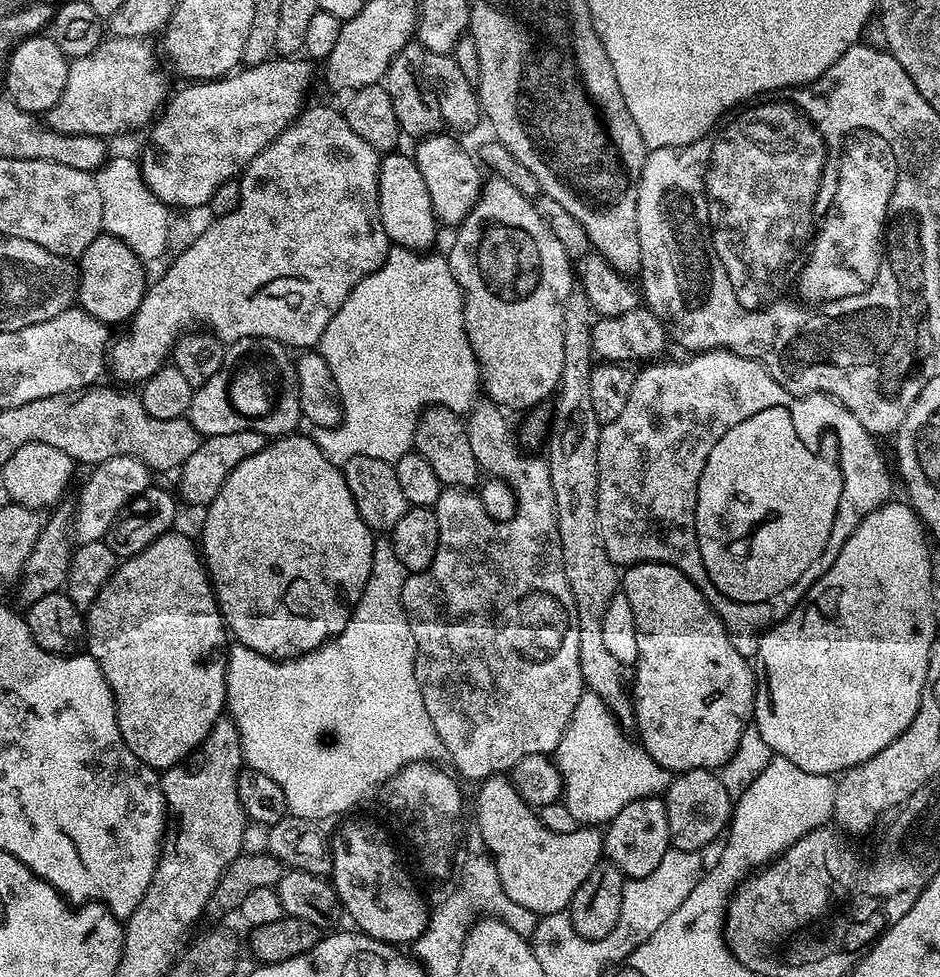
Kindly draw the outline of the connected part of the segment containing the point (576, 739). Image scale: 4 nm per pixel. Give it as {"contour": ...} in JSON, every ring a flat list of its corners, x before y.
{"contour":[[584,691,582,698,578,698,578,706,574,706,574,714,570,718,570,726,562,734,562,742,558,742,554,759,556,769,564,780,562,802,568,807,568,812,581,825,604,826,614,819,630,802,641,800,647,796,660,796,666,784,666,772,650,758,650,754,643,747,631,744,627,740,625,729,616,723,611,710,598,698,598,694]]}

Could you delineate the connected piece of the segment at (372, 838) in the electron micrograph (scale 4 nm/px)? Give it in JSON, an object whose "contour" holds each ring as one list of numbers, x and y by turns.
{"contour":[[352,820,344,824,336,832,336,837,331,837,332,871,330,879,333,888,336,889,343,911,352,915,352,920,357,929,365,936,372,936,393,946,411,945,419,940,428,931,428,918,430,904,424,901,422,893,416,889,410,873,404,869,402,861,396,857,388,836,376,824,368,820]]}

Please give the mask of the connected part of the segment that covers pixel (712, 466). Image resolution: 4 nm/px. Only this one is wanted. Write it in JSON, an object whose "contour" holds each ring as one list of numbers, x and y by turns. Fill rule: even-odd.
{"contour":[[767,408,766,410,758,410,758,414,750,414,750,418,746,418,746,422,738,422,738,426,730,426,730,430,726,430,726,434,722,434,722,438,718,438,714,450,710,450,710,458,706,458,706,466,703,467,699,479,698,498,696,499,696,537,698,538,698,550,702,554,702,562,710,574,710,582,714,582,714,586,721,594,726,598,734,598,743,604,762,604,771,601,782,590,786,590,794,582,798,582,802,578,802,574,806,574,806,570,810,570,810,562,817,560,826,550,826,542,830,538,834,518,838,514,838,502,842,498,840,469,833,461,831,464,824,456,815,458,798,436,792,418,794,419,794,416,789,409],[752,524,760,525,752,532,748,553,741,560,735,561,730,557,728,550,728,538,732,534,732,528,736,532,748,532,751,530]]}

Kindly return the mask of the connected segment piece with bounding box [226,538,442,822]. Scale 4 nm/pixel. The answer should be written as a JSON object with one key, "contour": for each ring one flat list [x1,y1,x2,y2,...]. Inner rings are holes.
{"contour":[[377,539,372,545,370,578,366,582,364,592,360,595,359,602,352,609,352,619,346,622,346,626,340,633,325,642,322,647,314,649,313,652,307,652,304,656,298,656,295,660,282,661,272,660,268,656,258,654,244,644,233,643,227,651,226,694,228,702,226,712,236,723,236,729,240,735,240,745,244,751,245,765,251,771,266,774,266,778,274,778,274,782,278,782,278,786,282,786,282,794,286,794,288,811,291,815,313,822,328,820,331,816,340,816,343,812,350,811,363,798,364,791,368,787,372,787,373,790,379,789,405,764,432,762,437,759,436,755,441,755,442,745,434,730,434,722,430,722,430,714,426,714,426,702,422,698,422,690,418,686,418,678,414,674,416,643,414,634,410,634,410,622,406,618,402,606,402,586,405,575,402,562,398,562,398,554,394,554,391,539]]}

